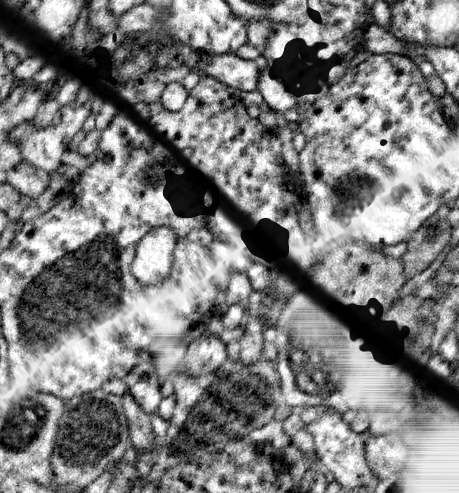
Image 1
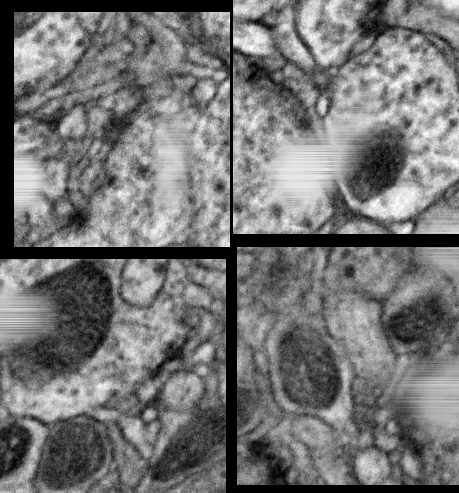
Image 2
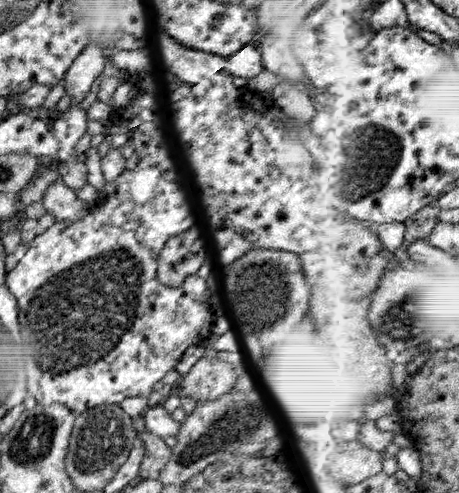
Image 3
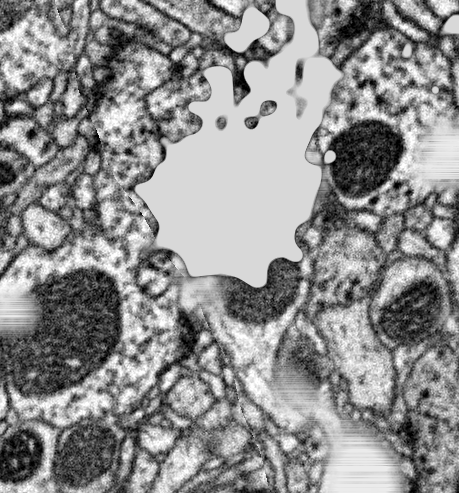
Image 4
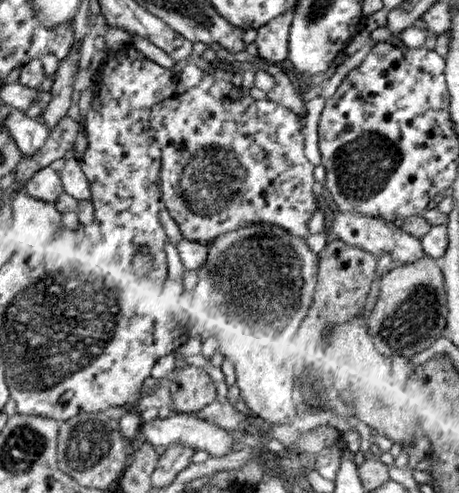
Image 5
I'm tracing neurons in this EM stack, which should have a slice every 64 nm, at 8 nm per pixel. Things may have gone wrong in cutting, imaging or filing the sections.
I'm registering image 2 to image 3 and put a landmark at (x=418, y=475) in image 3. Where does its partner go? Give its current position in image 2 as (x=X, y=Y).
(x=421, y=480)

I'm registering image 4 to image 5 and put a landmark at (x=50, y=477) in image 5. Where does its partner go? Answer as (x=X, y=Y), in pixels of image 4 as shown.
(x=50, y=486)

